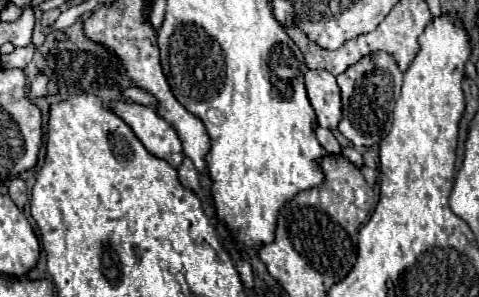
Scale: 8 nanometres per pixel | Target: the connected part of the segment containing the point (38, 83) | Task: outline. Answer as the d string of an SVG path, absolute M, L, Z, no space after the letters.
M38 74L36 76L36 80L30 84L30 96L32 98L38 98L38 96L44 96L46 94L46 84L48 84L48 78L46 78L46 74Z

